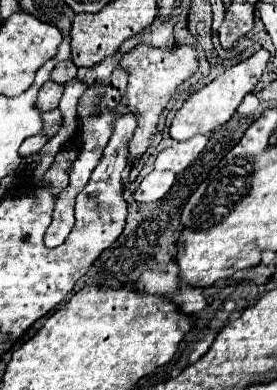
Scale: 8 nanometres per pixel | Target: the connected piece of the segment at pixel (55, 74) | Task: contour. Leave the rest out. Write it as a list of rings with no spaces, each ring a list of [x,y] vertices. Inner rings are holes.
[[[61,61],[55,65],[55,69],[51,71],[51,79],[65,85],[67,81],[71,81],[77,75],[77,67],[73,61]]]

